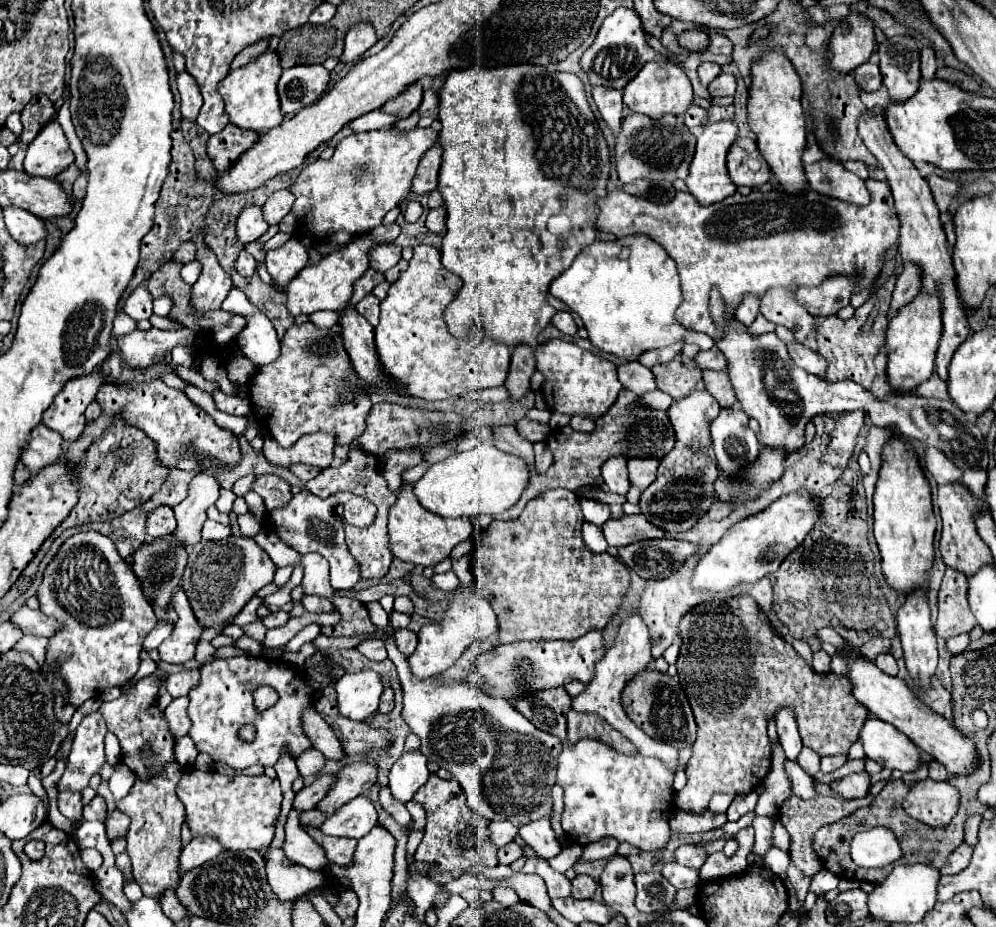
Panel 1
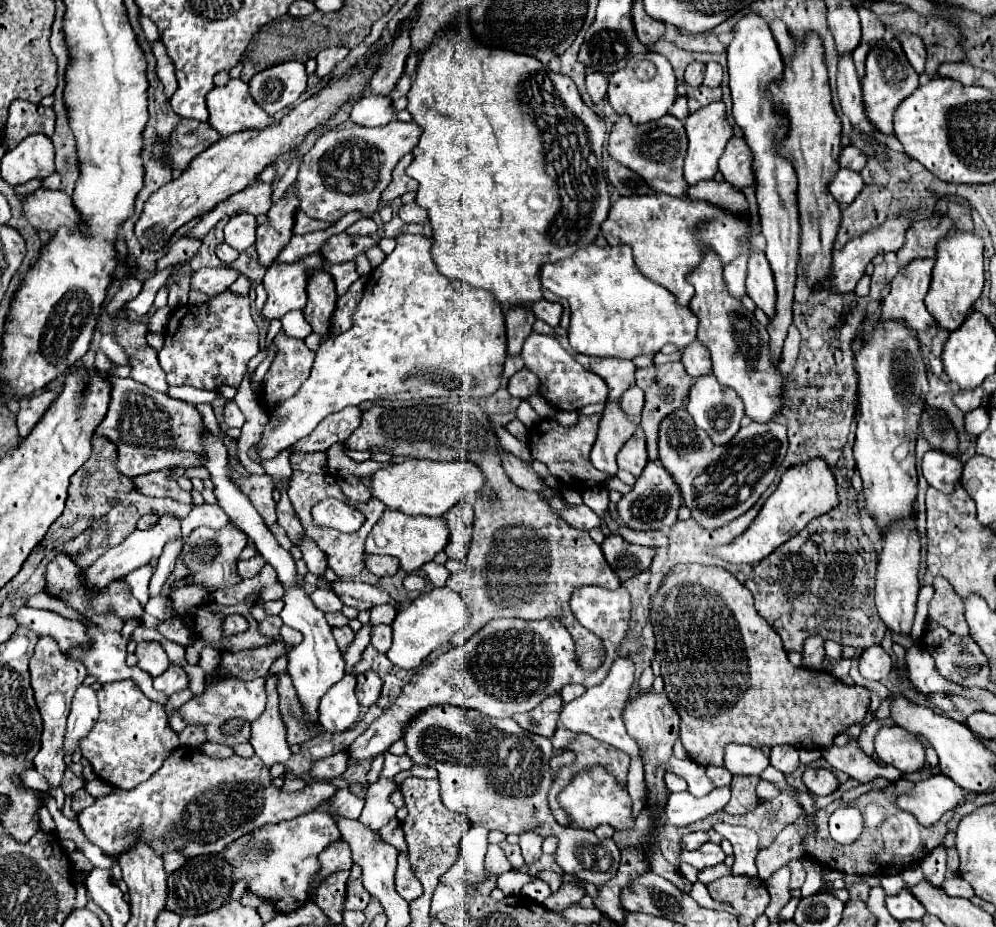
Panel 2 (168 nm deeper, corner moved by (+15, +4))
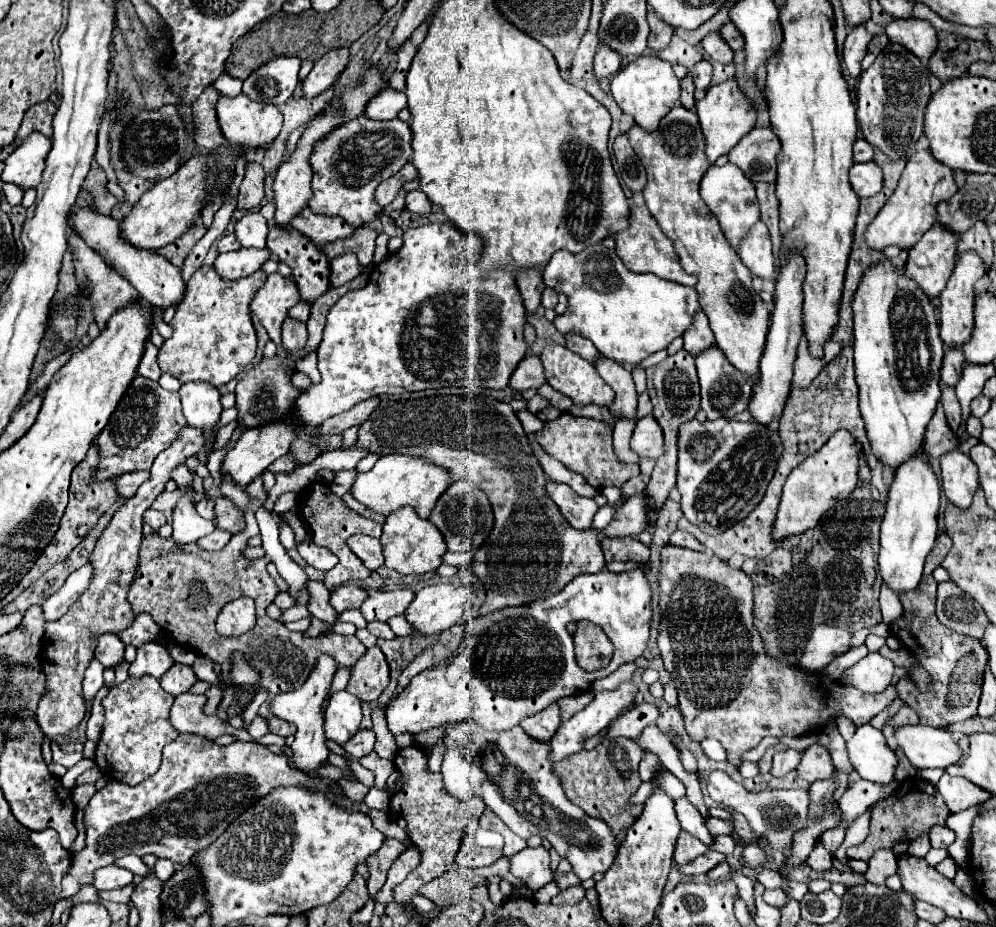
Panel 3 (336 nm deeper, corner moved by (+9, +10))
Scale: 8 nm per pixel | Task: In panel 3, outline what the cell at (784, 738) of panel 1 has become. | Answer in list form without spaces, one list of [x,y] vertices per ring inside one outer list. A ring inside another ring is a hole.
[[[785,750],[785,752],[777,752],[775,756],[773,756],[773,768],[771,768],[771,776],[775,776],[775,778],[781,778],[781,776],[785,776],[787,772],[791,772],[791,770],[795,770],[797,768],[797,764],[799,764],[799,760],[801,760],[801,754],[797,754],[795,750]]]

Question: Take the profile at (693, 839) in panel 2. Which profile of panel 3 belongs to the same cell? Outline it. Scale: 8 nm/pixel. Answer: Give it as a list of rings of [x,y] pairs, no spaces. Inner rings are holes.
[[[709,818],[707,820],[707,828],[711,834],[719,836],[719,834],[733,834],[733,822],[729,820],[719,820],[719,818]]]

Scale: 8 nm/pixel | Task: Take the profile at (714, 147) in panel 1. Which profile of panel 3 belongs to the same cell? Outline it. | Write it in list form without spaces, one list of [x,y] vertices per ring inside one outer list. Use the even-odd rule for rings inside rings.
[[[735,78],[711,86],[707,90],[705,98],[697,104],[697,114],[699,114],[701,130],[703,130],[705,140],[707,140],[707,158],[711,164],[719,156],[727,154],[755,126],[755,120],[757,120],[755,104],[741,92]]]

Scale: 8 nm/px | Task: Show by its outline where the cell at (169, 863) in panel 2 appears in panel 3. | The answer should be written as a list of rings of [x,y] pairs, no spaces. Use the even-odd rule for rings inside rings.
[[[157,860],[155,862],[155,876],[161,880],[161,882],[167,882],[175,872],[175,864],[169,862],[169,860]]]

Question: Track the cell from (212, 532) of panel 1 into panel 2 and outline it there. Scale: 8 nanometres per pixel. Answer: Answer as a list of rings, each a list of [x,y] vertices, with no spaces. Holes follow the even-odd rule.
[[[202,504],[191,508],[191,512],[183,518],[181,528],[183,528],[183,536],[189,536],[199,526],[223,528],[227,524],[229,524],[229,518],[217,504]]]

